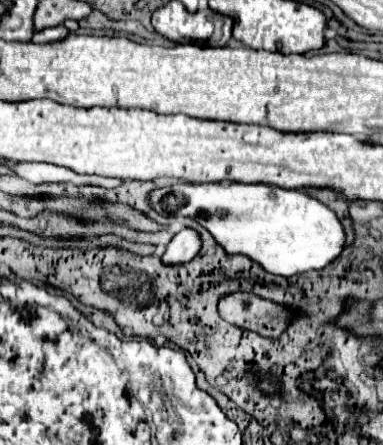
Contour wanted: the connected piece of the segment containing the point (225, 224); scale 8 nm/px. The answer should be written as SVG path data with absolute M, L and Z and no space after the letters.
M176 183L152 193L152 205L170 213L168 195L174 195L174 213L194 217L228 251L242 253L274 275L300 275L310 269L324 269L344 247L344 229L332 209L304 191L270 189L268 185L246 183Z

